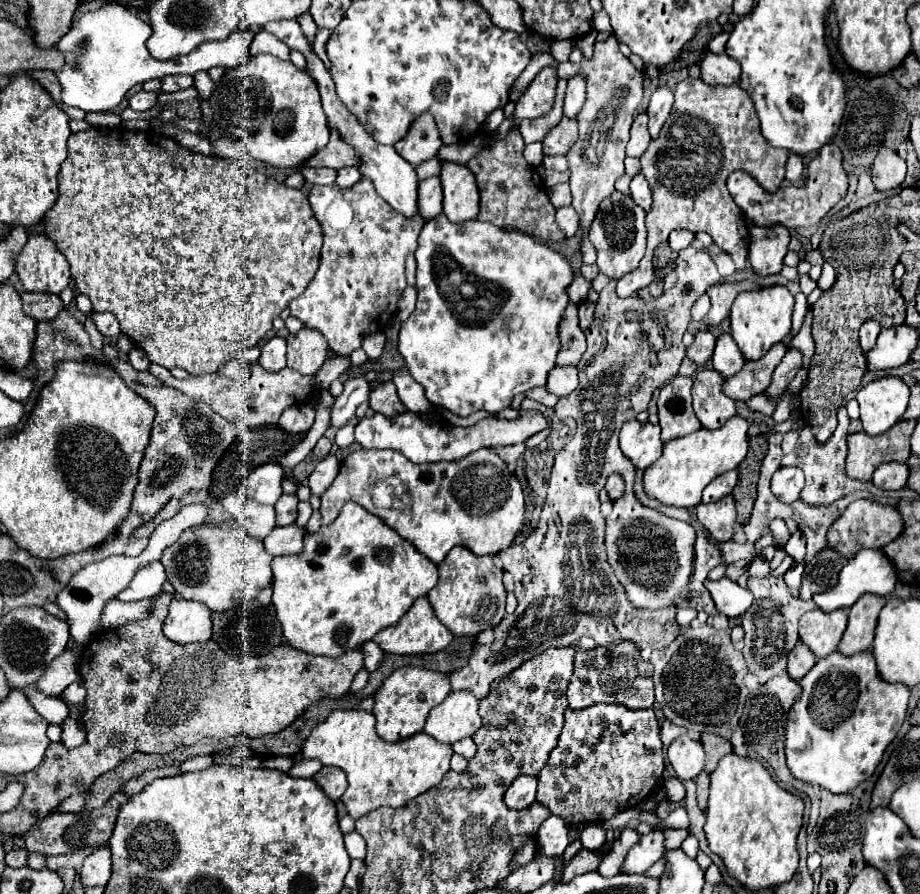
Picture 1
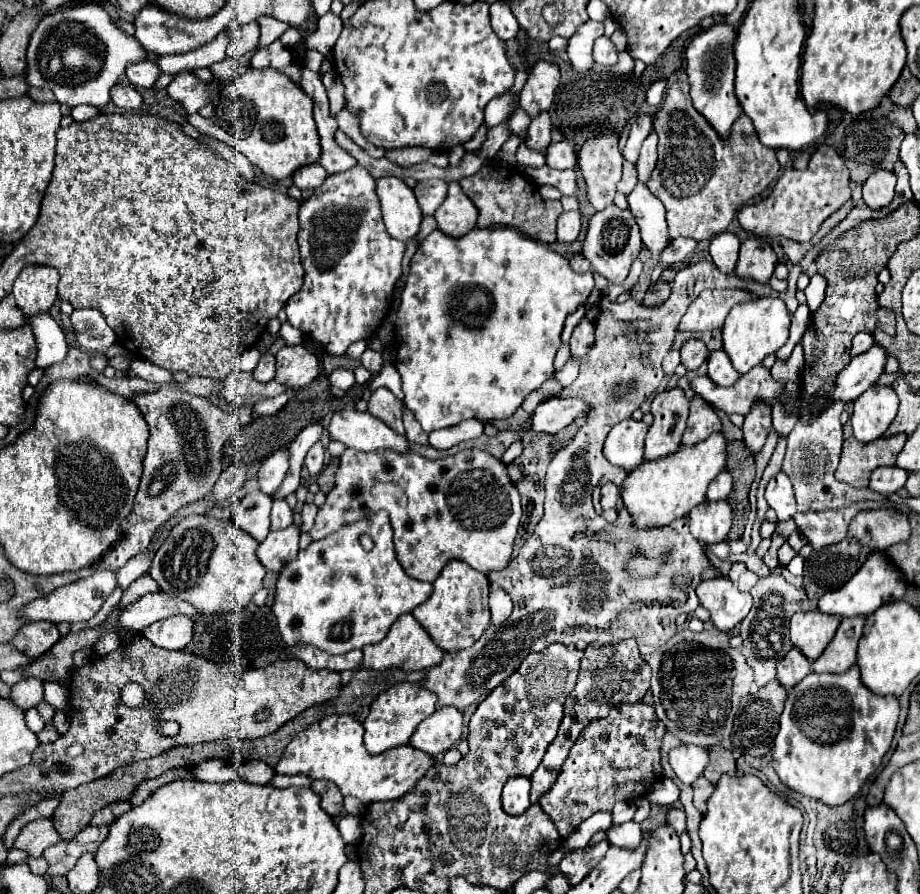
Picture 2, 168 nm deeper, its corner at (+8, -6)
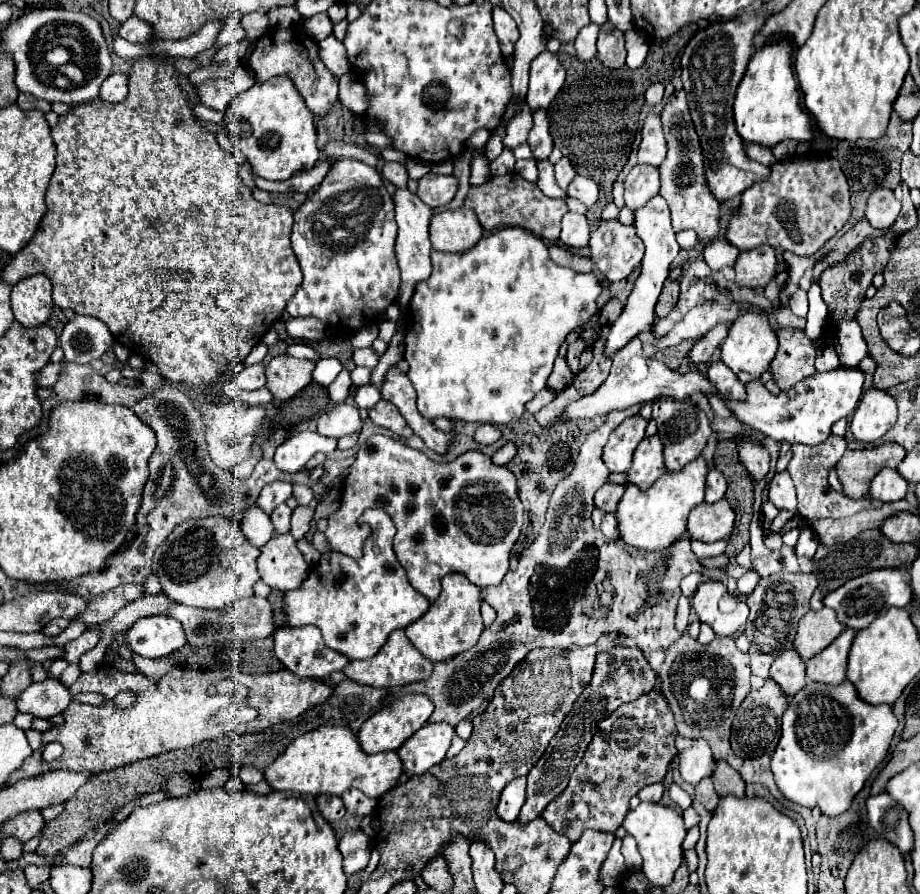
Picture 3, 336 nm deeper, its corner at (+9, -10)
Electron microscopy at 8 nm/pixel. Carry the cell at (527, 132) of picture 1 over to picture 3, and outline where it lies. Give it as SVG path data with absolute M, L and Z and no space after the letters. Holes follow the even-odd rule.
M536 110L534 112L534 126L528 136L528 146L534 154L536 160L544 160L552 152L552 136L548 132L548 120L546 120L546 110Z

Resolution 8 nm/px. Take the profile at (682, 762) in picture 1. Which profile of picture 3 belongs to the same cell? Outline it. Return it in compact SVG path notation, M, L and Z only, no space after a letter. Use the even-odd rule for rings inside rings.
M694 740L692 746L688 746L686 750L682 750L678 754L678 770L682 774L682 778L690 784L698 784L702 778L712 776L714 772L714 758L712 758L712 750L708 746L706 740Z

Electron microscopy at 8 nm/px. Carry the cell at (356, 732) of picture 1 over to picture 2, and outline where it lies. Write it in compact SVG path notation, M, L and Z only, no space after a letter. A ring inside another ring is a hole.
M333 716L333 718L323 718L315 724L311 724L309 728L305 728L303 732L299 732L285 748L279 764L275 766L275 772L289 774L289 776L307 774L311 780L331 780L337 784L337 788L341 790L343 796L355 796L361 802L371 804L371 802L379 802L379 800L401 798L405 792L409 792L415 786L415 782L425 774L425 770L429 770L429 766L433 766L433 758L413 746L397 746L395 750L387 750L381 754L369 754L363 744L361 722L357 722L353 716Z

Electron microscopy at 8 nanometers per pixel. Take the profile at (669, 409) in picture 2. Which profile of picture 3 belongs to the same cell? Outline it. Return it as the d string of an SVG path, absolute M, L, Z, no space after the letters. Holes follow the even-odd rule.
M658 434L642 440L634 452L634 462L628 470L628 482L648 488L666 472L664 466L664 442Z

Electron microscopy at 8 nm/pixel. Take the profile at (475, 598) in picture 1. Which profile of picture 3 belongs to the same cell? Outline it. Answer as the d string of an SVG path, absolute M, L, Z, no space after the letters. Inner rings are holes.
M456 572L446 574L442 578L440 596L436 598L436 602L430 604L428 612L422 618L418 618L406 628L406 636L430 662L440 662L440 660L458 656L468 648L474 648L484 630L480 604L482 604L482 598L480 598L480 588L476 584L472 584L462 574L456 574Z

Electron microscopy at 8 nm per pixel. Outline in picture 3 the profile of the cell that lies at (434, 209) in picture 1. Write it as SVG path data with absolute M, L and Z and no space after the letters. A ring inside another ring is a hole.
M426 174L418 180L418 198L428 204L430 208L448 204L456 194L458 182L454 176L440 176L440 174Z

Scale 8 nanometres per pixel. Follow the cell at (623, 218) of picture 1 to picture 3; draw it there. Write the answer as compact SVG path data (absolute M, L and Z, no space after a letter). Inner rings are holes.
M602 220L590 236L590 252L596 270L608 282L618 282L640 264L644 244L634 226L624 226L620 220Z

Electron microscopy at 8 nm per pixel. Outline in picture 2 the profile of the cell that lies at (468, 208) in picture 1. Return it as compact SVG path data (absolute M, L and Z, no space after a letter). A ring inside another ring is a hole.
M449 182L449 194L435 212L437 228L453 238L461 238L477 226L477 208L463 194L459 182Z

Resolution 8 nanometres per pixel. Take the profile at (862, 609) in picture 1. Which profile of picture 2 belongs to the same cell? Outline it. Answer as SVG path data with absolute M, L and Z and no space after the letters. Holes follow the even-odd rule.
M843 618L841 626L835 632L835 638L829 642L825 652L815 662L811 662L813 672L841 674L849 670L855 664L857 642L863 634L863 624L865 618Z

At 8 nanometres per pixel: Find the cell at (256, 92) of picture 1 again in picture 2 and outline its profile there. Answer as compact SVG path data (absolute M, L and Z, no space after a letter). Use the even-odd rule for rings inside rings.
M247 68L235 82L225 86L215 106L217 124L235 138L245 138L247 148L239 148L247 160L271 178L289 178L297 168L319 160L319 134L313 120L309 96L285 74L265 68Z

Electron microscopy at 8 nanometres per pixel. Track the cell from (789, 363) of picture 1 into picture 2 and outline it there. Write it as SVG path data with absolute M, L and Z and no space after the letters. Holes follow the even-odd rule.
M761 402L757 406L753 406L753 414L745 416L745 422L741 426L743 430L743 444L753 452L761 452L769 430L773 430L771 426L771 412L765 410L765 406L761 406Z

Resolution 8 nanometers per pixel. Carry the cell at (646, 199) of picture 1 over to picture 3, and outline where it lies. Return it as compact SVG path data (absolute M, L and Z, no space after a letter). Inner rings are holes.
M654 196L640 210L636 210L634 226L636 226L636 234L640 236L640 240L646 246L646 254L642 258L642 270L640 270L640 276L628 296L628 302L626 302L620 318L612 324L612 332L606 342L606 354L614 354L622 346L626 346L634 336L638 336L642 330L650 328L652 318L654 318L654 306L662 292L662 284L668 278L670 264L678 256L678 250L680 250L680 246L676 242L676 232L670 224L670 210L668 210L668 204L664 202L664 198Z

